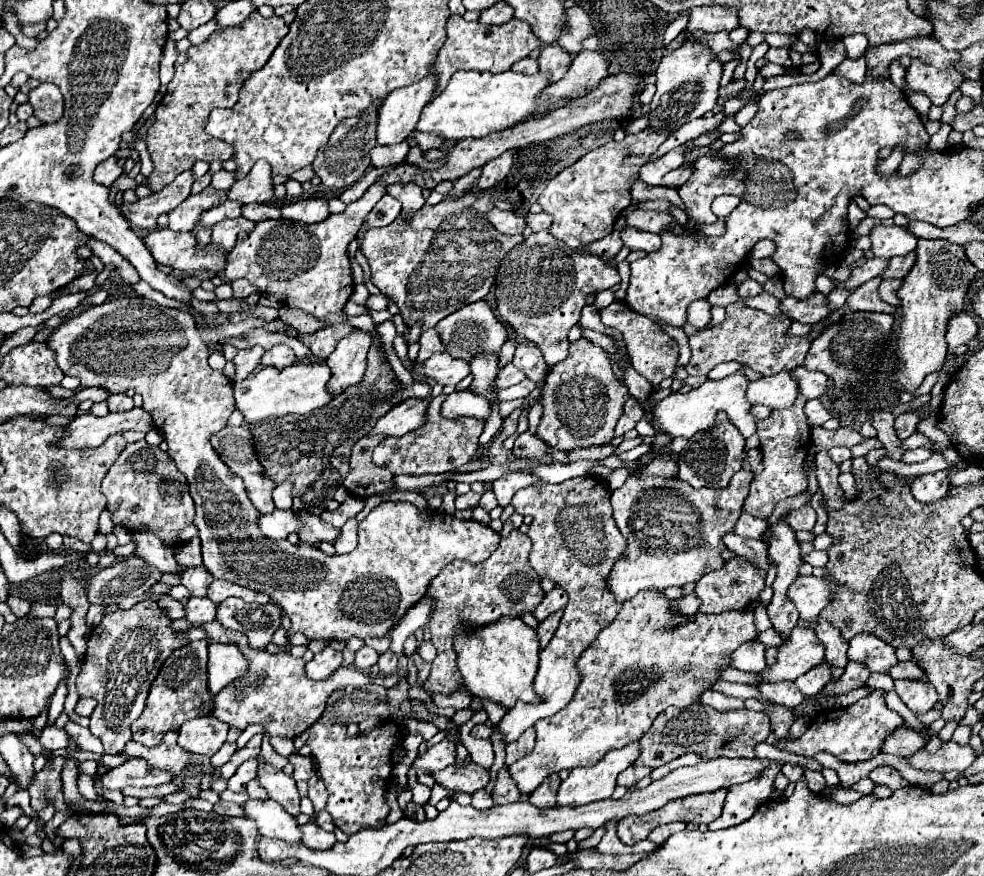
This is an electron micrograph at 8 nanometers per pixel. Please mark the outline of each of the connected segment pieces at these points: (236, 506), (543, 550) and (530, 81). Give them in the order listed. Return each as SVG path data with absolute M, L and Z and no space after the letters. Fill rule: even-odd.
M131 296L131 298L113 298L113 300L107 300L103 302L101 306L91 306L89 310L85 310L81 316L75 316L71 320L67 320L63 326L59 326L51 336L47 336L45 344L49 346L49 350L55 352L55 362L57 366L61 368L63 374L67 376L77 376L81 380L81 386L83 388L91 388L91 386L99 386L99 388L105 388L109 394L117 394L117 392L125 392L129 388L133 388L137 394L143 396L143 404L145 404L145 410L153 416L155 420L155 428L163 434L163 438L167 440L169 444L169 450L167 454L173 458L173 462L177 464L177 468L187 476L187 482L189 482L189 490L191 490L191 498L195 500L195 526L199 530L199 538L201 538L201 544L203 544L203 566L209 570L209 574L213 574L213 578L223 578L223 580L229 580L229 582L235 582L239 586L245 586L245 588L251 588L251 590L261 590L265 594L271 596L271 600L275 600L275 604L279 604L283 608L283 612L289 616L291 620L291 632L303 632L309 640L349 640L351 636L357 636L357 638L367 638L367 636L385 636L401 618L403 614L415 606L425 594L427 594L427 586L429 582L453 560L461 560L461 558L467 558L471 564L479 564L483 560L487 560L495 550L497 550L497 542L501 540L501 536L497 532L493 532L489 526L483 526L479 522L473 522L473 520L459 520L459 518L453 518L453 516L447 516L443 512L433 512L429 514L427 518L421 518L419 510L409 504L409 502L381 502L379 506L375 506L367 518L361 522L359 526L359 546L351 552L351 554L335 554L335 556L327 556L323 554L319 548L315 546L305 546L305 544L267 544L267 538L261 534L261 530L257 528L257 518L259 518L259 512L255 510L255 506L251 504L251 500L247 498L247 492L245 492L245 486L241 482L241 478L233 476L233 472L221 462L221 458L217 458L217 452L213 450L211 442L209 442L209 434L215 434L219 432L223 426L227 426L227 418L229 414L235 410L235 400L233 400L233 386L231 386L231 380L219 372L219 370L213 370L209 368L207 364L207 358L209 358L209 348L207 344L201 340L199 336L199 330L195 326L195 320L189 312L181 312L177 308L167 308L167 306L159 306L157 302L153 300L147 300L147 298L141 298L141 296Z
M571 478L563 484L537 482L513 496L511 504L517 508L517 512L523 516L533 516L527 532L527 536L533 540L533 550L529 554L531 568L541 578L547 576L555 580L557 586L565 588L569 594L569 604L553 640L545 650L541 650L541 662L533 686L537 694L545 698L545 702L537 706L517 702L513 710L507 710L503 720L497 724L507 742L513 742L537 720L553 716L569 704L581 682L581 672L577 670L579 656L623 608L623 604L617 602L607 588L609 572L627 548L625 536L619 532L611 516L613 510L609 496L609 490L593 478Z
M457 72L451 76L449 86L433 102L429 102L417 124L419 132L435 132L447 140L459 142L465 138L485 138L493 132L513 128L519 122L533 118L541 92L551 84L549 74L519 74L519 72Z

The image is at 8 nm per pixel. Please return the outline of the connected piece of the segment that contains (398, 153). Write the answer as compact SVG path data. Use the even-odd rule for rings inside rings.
M399 142L399 144L391 144L391 146L375 146L369 152L369 156L371 156L371 164L375 168L383 168L383 166L401 164L405 160L407 152L409 152L409 144Z

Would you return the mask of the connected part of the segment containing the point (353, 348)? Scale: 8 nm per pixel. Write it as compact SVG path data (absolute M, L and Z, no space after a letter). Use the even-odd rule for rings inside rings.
M353 330L337 342L335 350L327 358L327 364L333 370L333 378L329 380L329 390L333 394L341 394L363 378L371 342L371 334L363 330Z

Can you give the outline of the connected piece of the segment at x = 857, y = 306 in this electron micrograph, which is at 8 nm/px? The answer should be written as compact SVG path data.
M873 278L869 282L865 282L863 286L859 286L857 290L853 290L853 294L847 298L847 306L851 310L865 310L865 312L889 312L895 314L895 308L889 306L887 302L883 302L879 298L879 284L883 278Z

